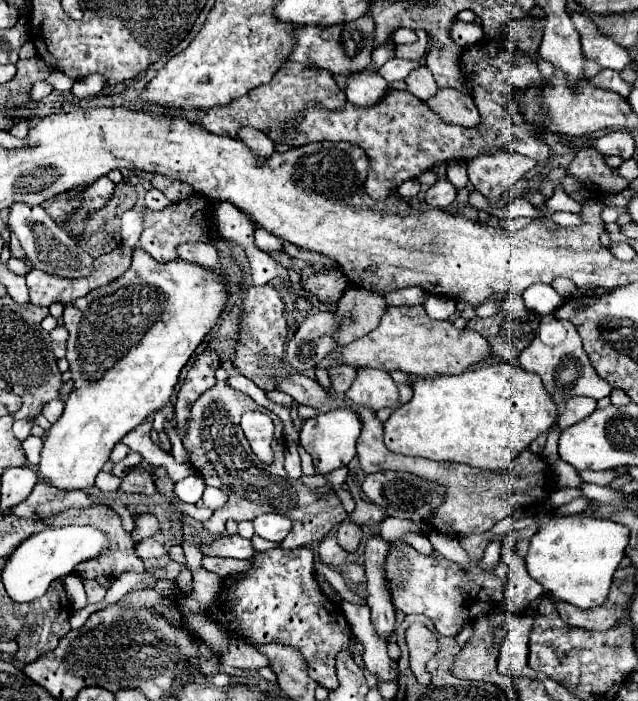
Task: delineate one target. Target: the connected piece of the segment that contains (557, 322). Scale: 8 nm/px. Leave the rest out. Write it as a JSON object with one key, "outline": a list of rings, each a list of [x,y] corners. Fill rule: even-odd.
{"outline":[[[553,314],[541,316],[539,332],[535,340],[519,356],[519,366],[527,372],[535,372],[541,376],[543,386],[547,388],[551,398],[559,404],[559,408],[563,408],[563,404],[571,396],[589,396],[589,398],[599,400],[603,396],[609,396],[611,392],[609,382],[597,376],[587,352],[583,350],[583,344],[575,326],[569,320],[555,318]]]}

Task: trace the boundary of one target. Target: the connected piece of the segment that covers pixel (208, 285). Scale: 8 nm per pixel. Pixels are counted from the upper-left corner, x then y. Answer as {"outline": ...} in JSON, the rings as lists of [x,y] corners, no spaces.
{"outline":[[[143,250],[133,252],[131,268],[115,284],[97,288],[67,304],[63,312],[65,328],[69,330],[65,358],[69,362],[73,390],[65,402],[63,416],[43,438],[41,460],[37,464],[39,478],[65,492],[91,488],[95,476],[109,460],[113,446],[169,402],[181,368],[209,334],[221,310],[223,288],[219,288],[219,280],[211,272],[203,272],[203,268],[195,268],[195,264],[183,260],[159,264]]]}

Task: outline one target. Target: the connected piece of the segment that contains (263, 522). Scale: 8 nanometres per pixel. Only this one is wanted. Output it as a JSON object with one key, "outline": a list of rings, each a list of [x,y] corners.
{"outline":[[[261,514],[253,520],[253,526],[255,526],[255,536],[281,542],[283,536],[287,536],[287,532],[291,530],[291,520],[287,520],[285,516]]]}

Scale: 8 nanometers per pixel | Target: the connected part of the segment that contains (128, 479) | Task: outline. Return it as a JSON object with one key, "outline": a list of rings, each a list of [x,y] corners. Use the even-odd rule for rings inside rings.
{"outline":[[[144,468],[130,472],[122,481],[120,489],[125,493],[145,494],[147,496],[156,492],[151,474]]]}

